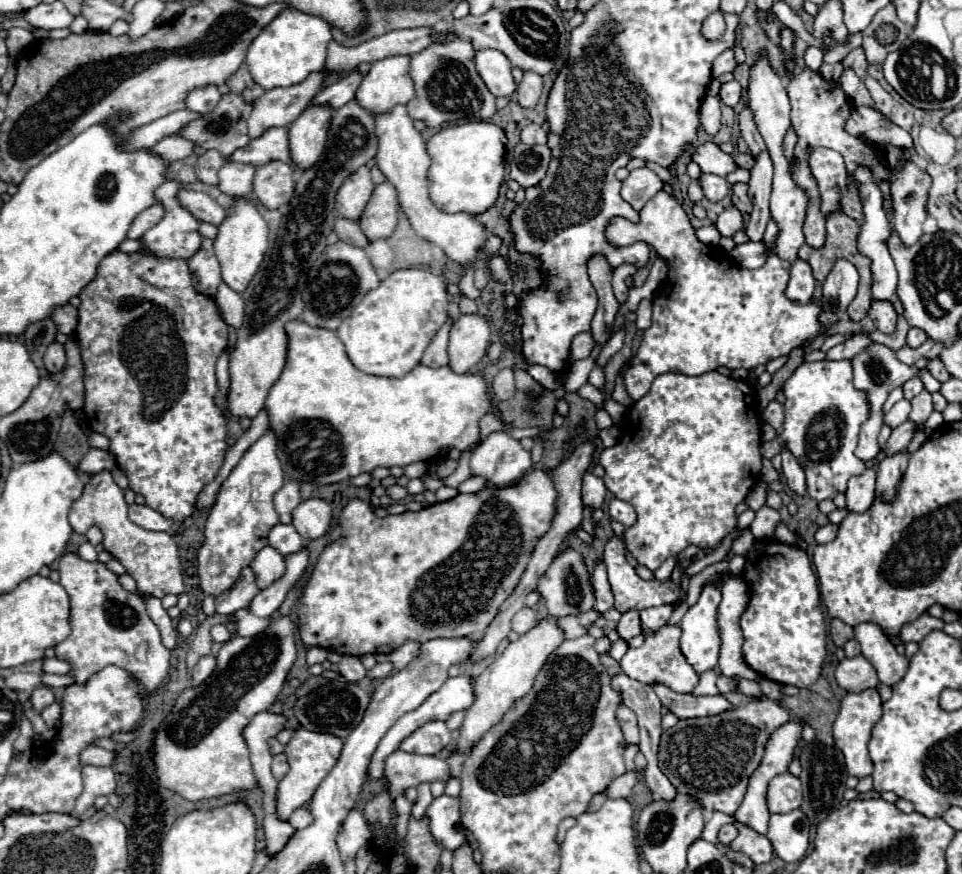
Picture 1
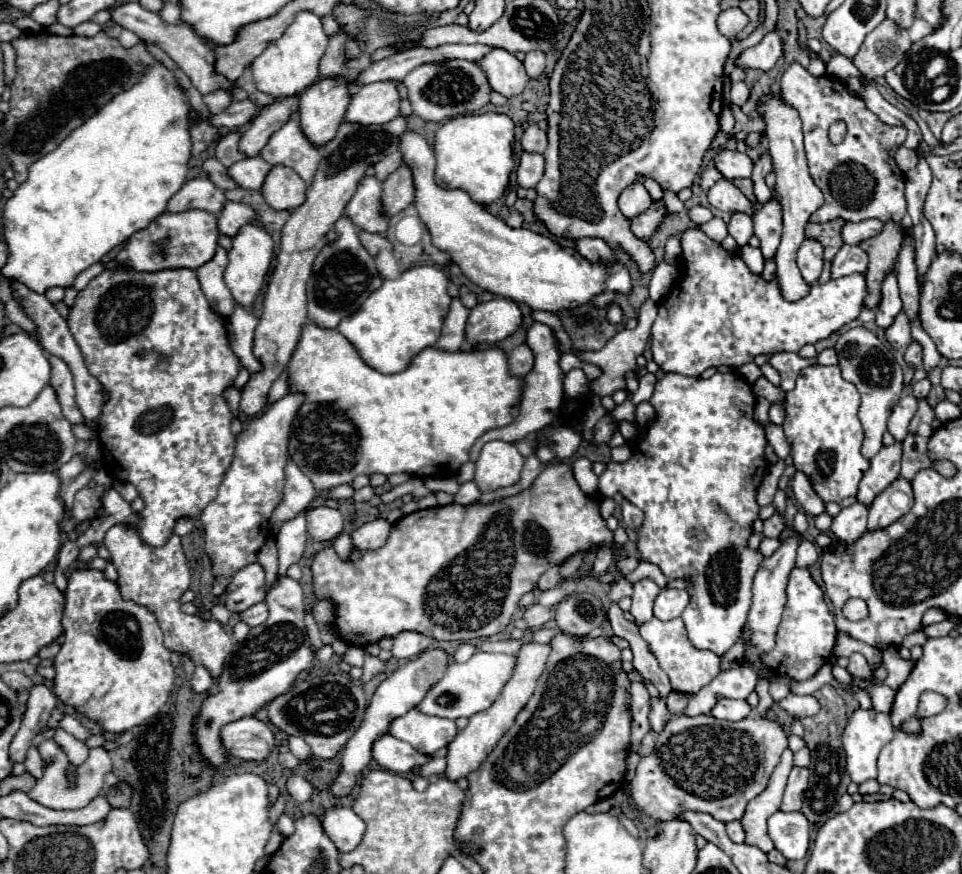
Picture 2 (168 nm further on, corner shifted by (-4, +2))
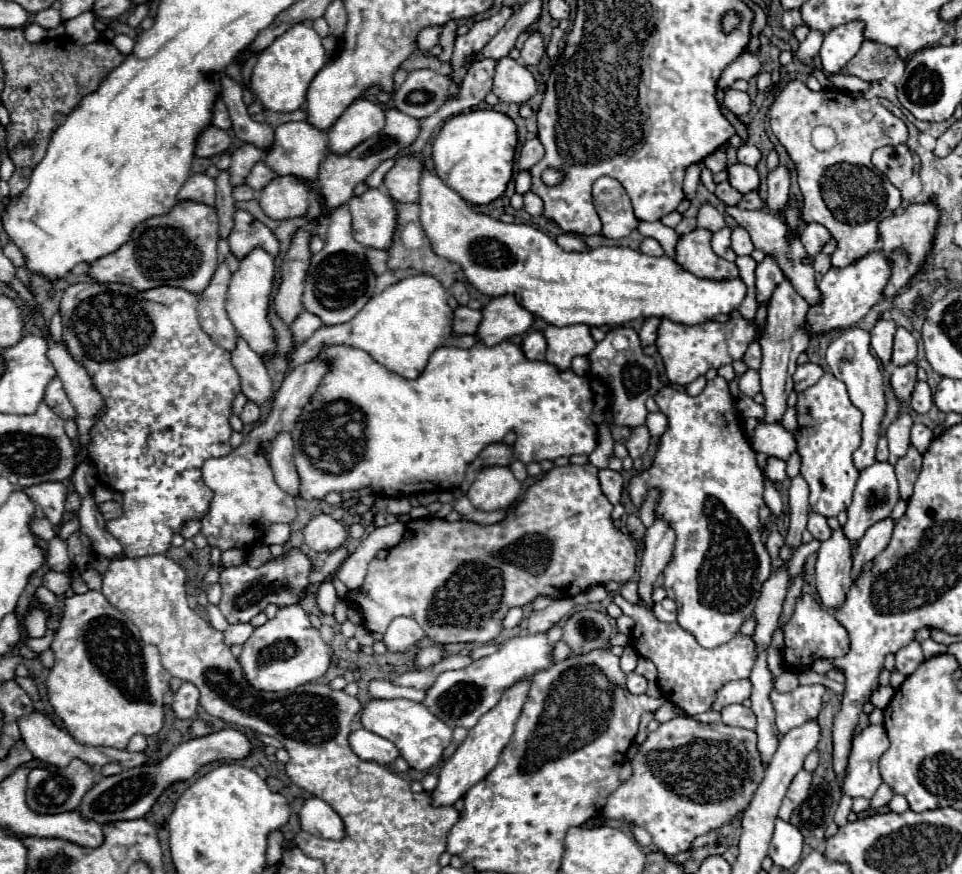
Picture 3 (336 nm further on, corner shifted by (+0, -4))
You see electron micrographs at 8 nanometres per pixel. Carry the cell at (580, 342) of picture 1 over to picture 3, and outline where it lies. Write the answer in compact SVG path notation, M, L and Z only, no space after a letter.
M658 317L646 319L646 323L644 323L642 329L640 329L640 341L642 341L644 347L646 347L646 345L652 345L652 343L656 341L656 337L658 337L658 327L660 327L660 319L658 319Z

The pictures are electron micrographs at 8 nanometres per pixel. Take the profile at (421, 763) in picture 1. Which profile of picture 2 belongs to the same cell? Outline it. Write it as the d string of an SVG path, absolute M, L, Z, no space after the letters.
M384 735L374 743L374 759L382 769L388 769L400 775L410 773L412 769L422 767L424 763L430 761L428 755L418 753L414 747L410 747L408 743L392 735Z

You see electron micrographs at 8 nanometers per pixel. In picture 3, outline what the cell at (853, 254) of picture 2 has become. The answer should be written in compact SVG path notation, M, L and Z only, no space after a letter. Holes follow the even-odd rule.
M790 81L780 91L780 95L776 97L776 101L770 107L770 127L772 127L772 133L778 137L778 141L786 147L788 155L792 157L792 161L796 165L798 185L804 195L804 205L802 205L804 221L806 223L812 223L812 221L822 223L832 233L832 237L838 241L838 247L832 253L832 265L846 267L846 265L854 263L856 259L864 257L866 253L874 251L878 247L878 223L882 219L890 217L900 207L902 199L900 199L900 189L894 187L890 183L890 179L872 165L870 157L878 147L906 143L906 139L908 139L906 125L898 117L894 117L888 109L884 109L880 103L870 105L864 97L850 95L840 89L824 89L824 91L816 93L816 91L810 91L802 81ZM818 125L828 125L838 135L836 147L826 153L816 151L810 143L812 129Z

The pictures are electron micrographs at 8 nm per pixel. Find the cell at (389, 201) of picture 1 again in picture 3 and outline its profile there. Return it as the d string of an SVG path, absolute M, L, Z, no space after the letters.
M402 155L394 167L386 173L386 187L394 201L414 203L420 197L420 177L424 171L424 159L420 155Z

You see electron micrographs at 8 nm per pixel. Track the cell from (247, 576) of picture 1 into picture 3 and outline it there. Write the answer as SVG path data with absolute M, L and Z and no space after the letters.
M288 549L284 551L282 557L274 557L256 569L248 567L248 563L222 569L220 581L218 581L222 587L222 599L218 607L222 615L228 619L228 623L248 623L254 615L262 613L270 603L280 609L300 603L302 599L306 599L308 569L312 571L312 561L300 549Z

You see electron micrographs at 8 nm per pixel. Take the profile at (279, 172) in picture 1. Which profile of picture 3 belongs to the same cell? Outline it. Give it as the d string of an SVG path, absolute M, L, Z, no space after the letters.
M292 175L276 177L260 191L260 207L270 219L304 217L308 211L308 191Z

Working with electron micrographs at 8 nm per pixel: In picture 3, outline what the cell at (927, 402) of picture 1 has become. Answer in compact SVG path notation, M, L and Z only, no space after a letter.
M912 445L910 451L906 453L906 457L902 457L896 463L896 477L898 477L898 483L900 483L900 497L904 501L910 499L912 489L914 489L914 481L918 479L920 469L922 469L922 455Z

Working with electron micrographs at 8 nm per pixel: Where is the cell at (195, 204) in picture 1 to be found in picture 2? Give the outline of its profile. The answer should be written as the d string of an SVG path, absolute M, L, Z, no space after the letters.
M228 201L222 207L222 213L218 215L218 229L220 229L220 233L234 237L238 233L238 229L250 221L254 221L254 211L250 205Z

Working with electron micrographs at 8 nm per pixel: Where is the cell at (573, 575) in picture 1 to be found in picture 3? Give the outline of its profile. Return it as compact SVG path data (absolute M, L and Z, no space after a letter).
M594 609L576 611L564 623L562 641L568 643L572 655L584 655L594 649L608 649L610 647L612 625L606 613Z

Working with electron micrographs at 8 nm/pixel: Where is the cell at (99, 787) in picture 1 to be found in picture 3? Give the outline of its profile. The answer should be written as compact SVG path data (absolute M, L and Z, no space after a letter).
M74 759L68 767L62 769L32 769L28 773L28 791L26 791L26 801L28 807L34 813L42 813L42 815L56 815L56 813L66 813L66 811L74 811L84 793L94 785L94 771L90 765L82 763L80 759Z

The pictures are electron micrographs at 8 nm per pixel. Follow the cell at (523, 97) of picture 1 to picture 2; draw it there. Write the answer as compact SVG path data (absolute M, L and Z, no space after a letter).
M540 51L526 53L524 67L526 67L526 73L530 79L538 79L544 73L544 53L540 53Z

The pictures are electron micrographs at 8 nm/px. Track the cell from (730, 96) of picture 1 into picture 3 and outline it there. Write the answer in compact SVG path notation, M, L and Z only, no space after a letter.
M726 89L726 97L724 97L724 105L734 113L734 115L746 115L750 111L750 97L744 91L736 91L736 89Z

